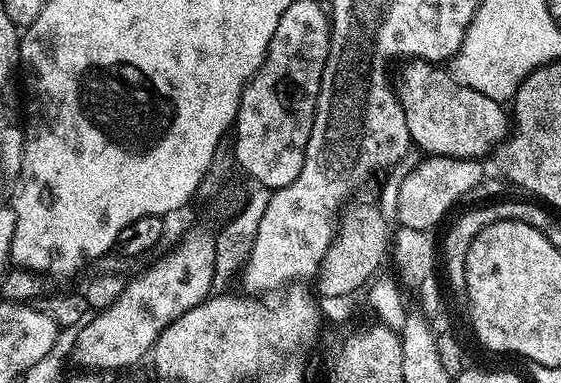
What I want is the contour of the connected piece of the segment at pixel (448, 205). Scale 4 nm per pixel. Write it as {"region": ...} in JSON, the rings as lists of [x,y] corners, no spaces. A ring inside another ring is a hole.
{"region":[[[425,156],[412,170],[410,175],[404,177],[398,193],[397,213],[395,220],[400,227],[411,227],[416,230],[429,232],[438,224],[444,215],[464,196],[480,186],[484,179],[485,162],[480,159],[458,158],[446,156]]]}

